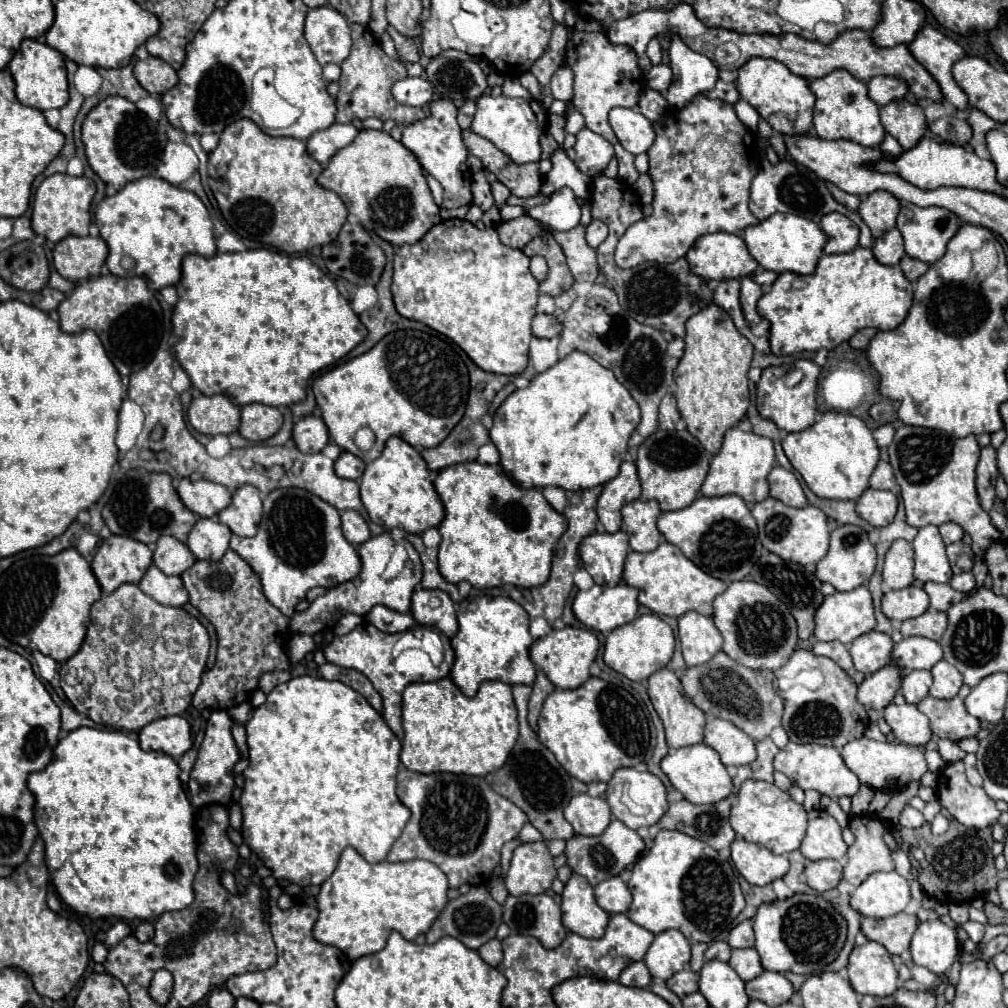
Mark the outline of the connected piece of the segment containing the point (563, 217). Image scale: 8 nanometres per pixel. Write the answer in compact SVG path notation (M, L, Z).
M562 188L562 190L554 192L546 200L546 204L528 208L526 214L560 232L572 230L580 222L580 206L570 188Z

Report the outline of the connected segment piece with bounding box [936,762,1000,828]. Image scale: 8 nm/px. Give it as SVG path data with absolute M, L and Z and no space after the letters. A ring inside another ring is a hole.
M964 762L946 764L938 780L938 802L964 826L986 828L996 824L1000 810L980 786L972 786L964 774Z

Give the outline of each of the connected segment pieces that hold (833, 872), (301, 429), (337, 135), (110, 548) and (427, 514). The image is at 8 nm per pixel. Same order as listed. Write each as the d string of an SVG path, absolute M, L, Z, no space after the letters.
M818 860L818 862L808 862L806 870L806 884L816 890L816 892L826 892L836 888L836 884L842 878L842 862L838 860Z
M306 416L294 424L292 438L302 452L320 452L328 444L328 428L322 418Z
M334 122L332 126L324 128L324 130L318 130L314 132L308 140L306 140L306 148L308 148L308 154L320 162L322 166L328 164L330 156L348 146L358 134L358 128L354 124L338 124Z
M112 534L106 538L92 558L92 570L100 588L110 594L120 584L138 584L148 566L152 564L152 550L130 538Z
M398 436L388 438L382 454L366 464L360 480L360 498L370 520L386 530L402 528L410 534L422 534L424 530L438 526L444 518L444 506L432 486L424 458Z

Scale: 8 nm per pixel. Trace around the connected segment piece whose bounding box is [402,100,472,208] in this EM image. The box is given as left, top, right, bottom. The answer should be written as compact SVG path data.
M434 100L430 102L430 112L426 118L410 124L402 132L402 144L410 148L422 168L432 174L444 188L444 208L460 208L472 202L472 172L466 164L468 150L460 136L460 126L456 122L456 106L450 100Z

